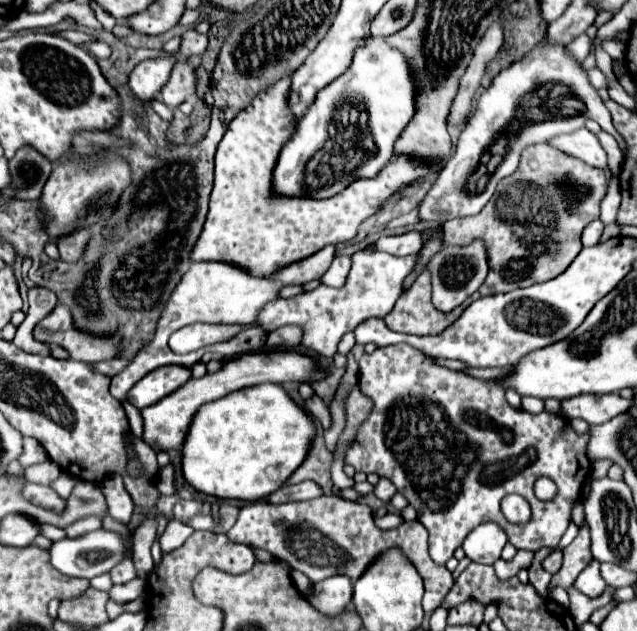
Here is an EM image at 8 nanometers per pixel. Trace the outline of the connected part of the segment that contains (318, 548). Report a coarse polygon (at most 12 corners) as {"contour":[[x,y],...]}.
{"contour":[[319,496],[245,504],[227,536],[313,584],[357,580],[399,546],[439,608],[451,572],[421,522],[375,526],[369,506]]}

